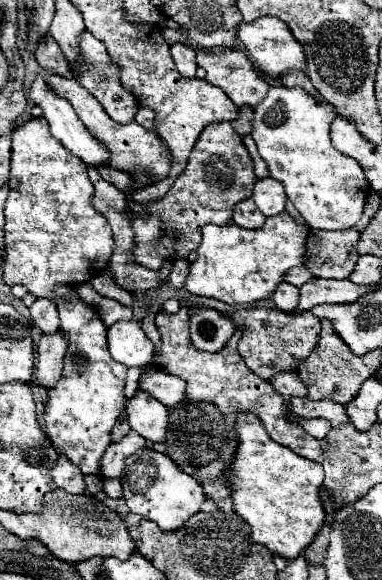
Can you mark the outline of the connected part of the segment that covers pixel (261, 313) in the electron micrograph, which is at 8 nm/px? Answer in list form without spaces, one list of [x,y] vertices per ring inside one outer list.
[[[251,307],[225,315],[231,317],[233,325],[243,331],[237,345],[239,353],[243,355],[243,361],[265,381],[269,381],[279,371],[295,371],[299,361],[303,361],[313,351],[317,335],[321,331],[319,319],[311,311],[283,313],[277,307]]]

